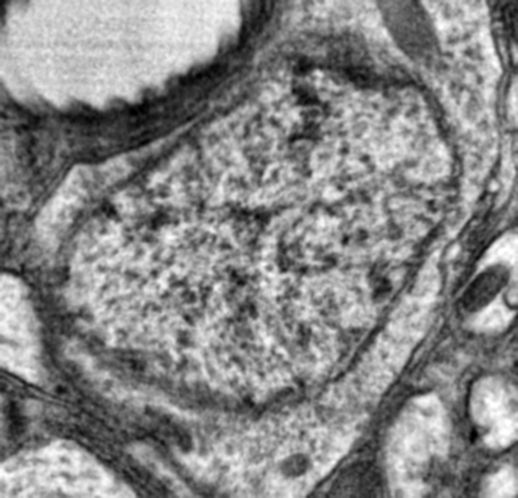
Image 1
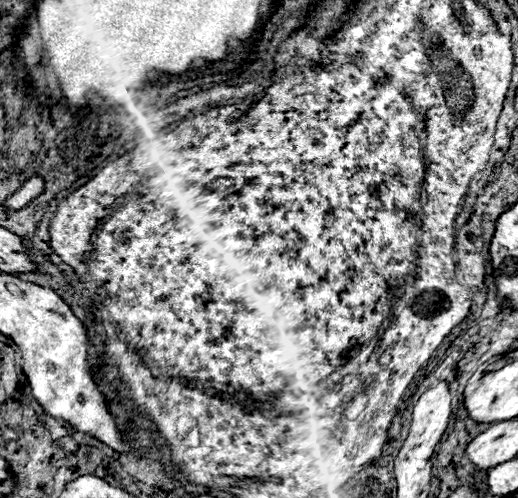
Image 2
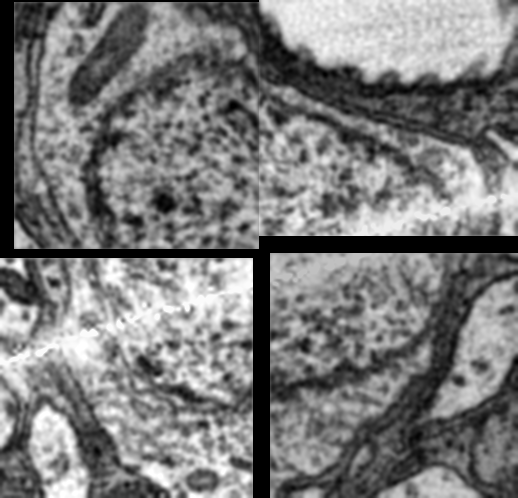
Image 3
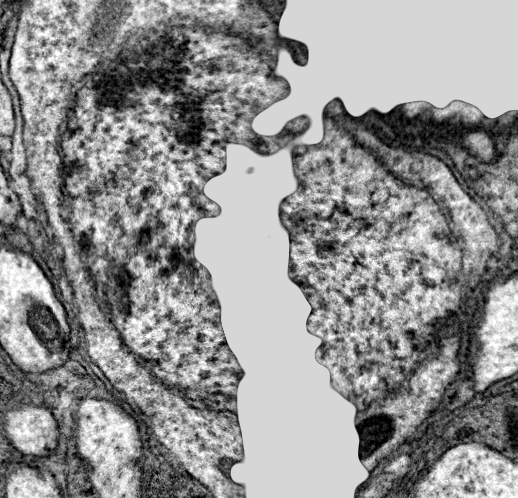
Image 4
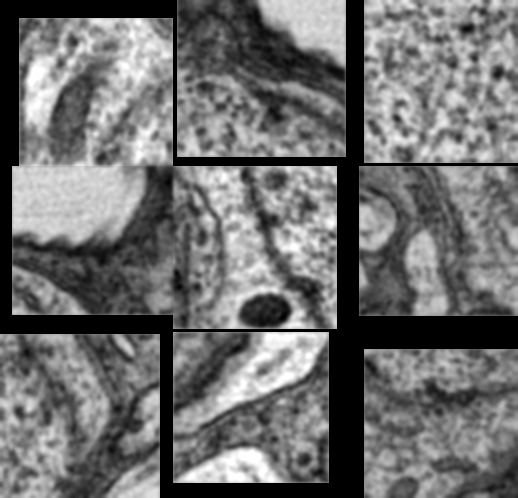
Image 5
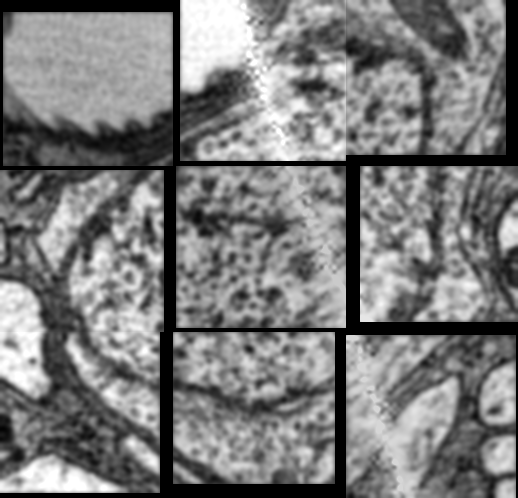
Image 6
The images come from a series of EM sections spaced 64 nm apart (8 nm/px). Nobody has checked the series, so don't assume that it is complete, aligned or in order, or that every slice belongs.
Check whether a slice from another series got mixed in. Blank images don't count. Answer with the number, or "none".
none

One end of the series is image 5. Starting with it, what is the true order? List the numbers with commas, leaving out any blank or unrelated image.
5, 2, 3, 6, 1, 4

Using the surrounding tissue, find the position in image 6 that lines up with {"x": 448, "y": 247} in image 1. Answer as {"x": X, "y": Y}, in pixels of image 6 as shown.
{"x": 458, "y": 231}

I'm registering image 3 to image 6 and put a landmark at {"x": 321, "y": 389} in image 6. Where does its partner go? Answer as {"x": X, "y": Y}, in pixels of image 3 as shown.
{"x": 158, "y": 396}

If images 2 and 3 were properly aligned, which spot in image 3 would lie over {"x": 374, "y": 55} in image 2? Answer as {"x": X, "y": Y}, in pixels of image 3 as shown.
{"x": 171, "y": 64}

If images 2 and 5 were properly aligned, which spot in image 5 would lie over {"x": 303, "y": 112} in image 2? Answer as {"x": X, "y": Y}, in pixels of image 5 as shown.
{"x": 216, "y": 106}

